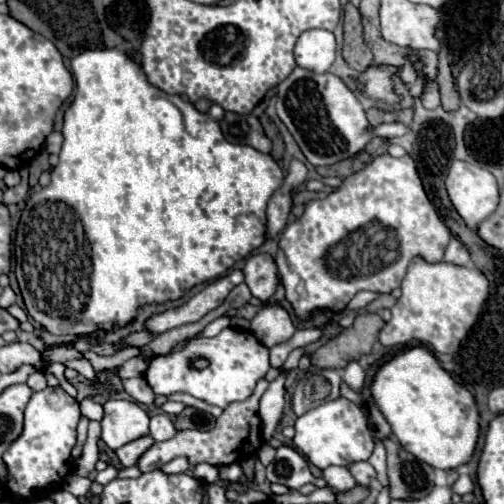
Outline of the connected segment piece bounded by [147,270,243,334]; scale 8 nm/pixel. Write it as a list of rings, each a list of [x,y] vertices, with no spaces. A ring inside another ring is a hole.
[[[233,270],[231,274],[207,284],[199,294],[195,294],[187,304],[183,304],[177,310],[167,310],[159,316],[153,316],[147,322],[147,328],[153,334],[161,334],[169,328],[177,328],[189,322],[197,322],[201,320],[207,312],[215,310],[217,306],[223,304],[223,300],[229,296],[229,292],[243,282],[243,272],[241,270]]]

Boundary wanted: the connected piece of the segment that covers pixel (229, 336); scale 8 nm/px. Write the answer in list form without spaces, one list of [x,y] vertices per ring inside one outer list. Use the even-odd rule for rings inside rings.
[[[225,328],[215,338],[195,338],[181,352],[169,356],[157,356],[151,360],[149,370],[145,372],[145,380],[153,388],[157,396],[169,396],[175,392],[187,392],[207,404],[227,408],[231,402],[247,400],[255,384],[265,378],[269,370],[269,350],[251,336],[249,330]],[[195,356],[205,356],[211,364],[205,370],[193,370],[189,360]]]

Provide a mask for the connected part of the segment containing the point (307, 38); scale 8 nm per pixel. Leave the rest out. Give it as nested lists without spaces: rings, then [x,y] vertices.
[[[307,30],[295,44],[297,66],[327,72],[335,60],[335,36],[329,30]]]

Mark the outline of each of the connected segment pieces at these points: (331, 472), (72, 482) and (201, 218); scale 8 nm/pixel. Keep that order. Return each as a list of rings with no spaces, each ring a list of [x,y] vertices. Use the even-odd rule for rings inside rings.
[[[331,466],[323,470],[323,478],[327,480],[327,484],[337,490],[337,492],[347,492],[351,488],[357,486],[355,478],[351,476],[351,472],[347,468],[339,468],[339,466]]]
[[[73,474],[73,476],[70,476],[69,480],[67,480],[67,488],[64,489],[78,498],[86,496],[89,493],[91,484],[92,482],[88,477]]]
[[[85,50],[71,60],[71,72],[75,76],[77,90],[71,106],[65,110],[63,124],[63,148],[59,152],[59,164],[51,170],[51,184],[31,194],[21,214],[17,234],[15,234],[15,276],[21,288],[21,296],[27,314],[47,332],[55,336],[67,334],[91,334],[95,330],[117,330],[135,320],[137,312],[145,304],[165,304],[169,300],[183,298],[191,286],[199,286],[213,278],[223,276],[235,266],[235,262],[245,260],[253,250],[257,250],[267,238],[267,216],[265,208],[271,194],[281,186],[283,172],[277,162],[251,146],[229,144],[221,132],[221,120],[225,110],[213,104],[209,112],[201,114],[197,108],[181,100],[179,96],[169,96],[159,92],[147,82],[143,70],[121,50]]]

